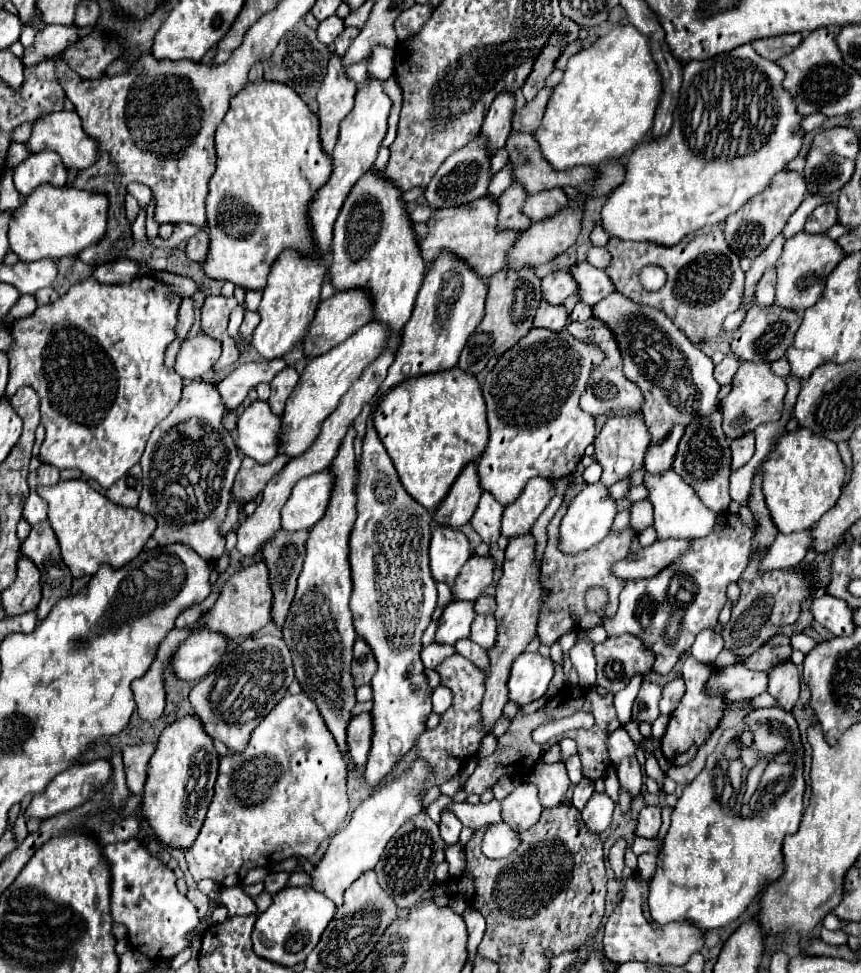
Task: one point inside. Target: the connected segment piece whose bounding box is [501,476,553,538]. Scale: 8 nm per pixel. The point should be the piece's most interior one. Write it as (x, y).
(519, 516)

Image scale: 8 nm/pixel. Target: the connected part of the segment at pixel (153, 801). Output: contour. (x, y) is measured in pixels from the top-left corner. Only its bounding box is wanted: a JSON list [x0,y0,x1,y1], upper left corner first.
[143,716,219,850]

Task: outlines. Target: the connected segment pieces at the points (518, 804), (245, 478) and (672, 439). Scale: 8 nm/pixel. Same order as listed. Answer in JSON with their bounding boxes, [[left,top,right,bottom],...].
[[503,784,543,832],[233,458,277,502],[645,426,685,474]]

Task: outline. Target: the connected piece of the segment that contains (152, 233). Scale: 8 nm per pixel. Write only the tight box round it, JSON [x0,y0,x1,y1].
[146,196,159,241]

